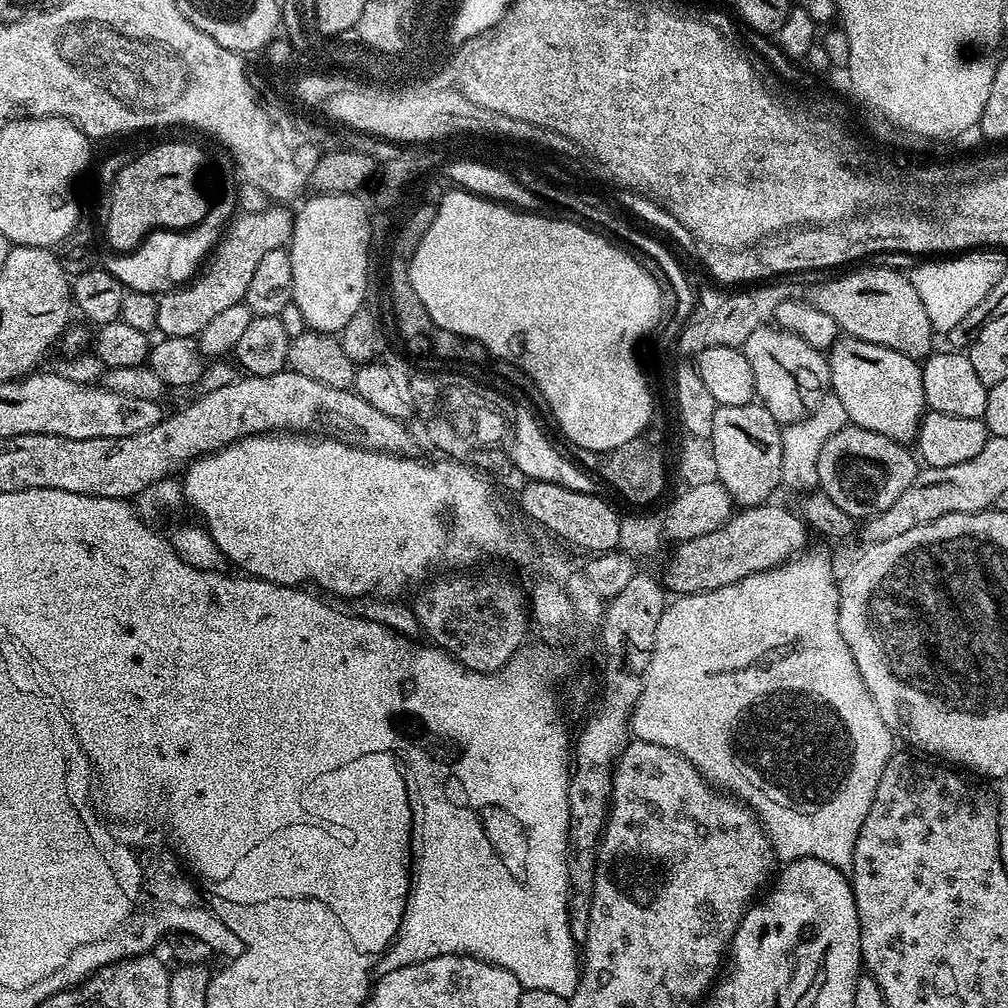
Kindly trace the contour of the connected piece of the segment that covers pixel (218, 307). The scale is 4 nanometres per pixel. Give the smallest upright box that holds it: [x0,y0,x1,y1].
[156,206,294,337]

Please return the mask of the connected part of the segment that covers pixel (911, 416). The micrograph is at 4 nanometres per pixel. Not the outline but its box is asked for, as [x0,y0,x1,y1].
[827,338,926,442]

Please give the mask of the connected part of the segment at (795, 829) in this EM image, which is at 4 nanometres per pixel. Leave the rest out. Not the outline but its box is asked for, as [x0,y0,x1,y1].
[631,551,894,870]

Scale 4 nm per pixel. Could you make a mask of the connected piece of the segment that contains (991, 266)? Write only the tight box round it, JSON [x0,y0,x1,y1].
[911,250,1006,333]

